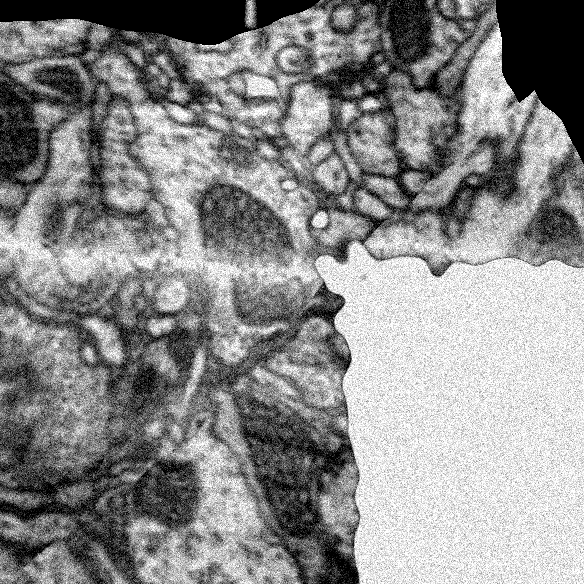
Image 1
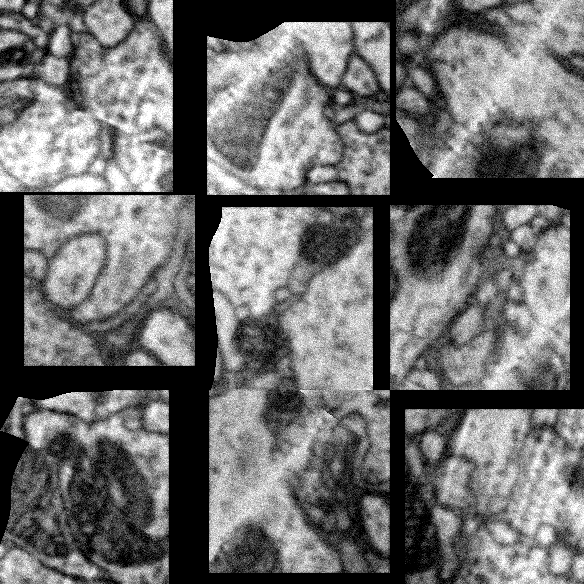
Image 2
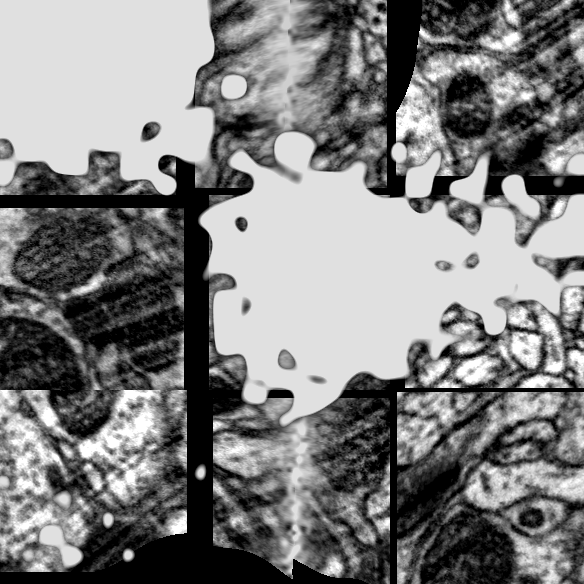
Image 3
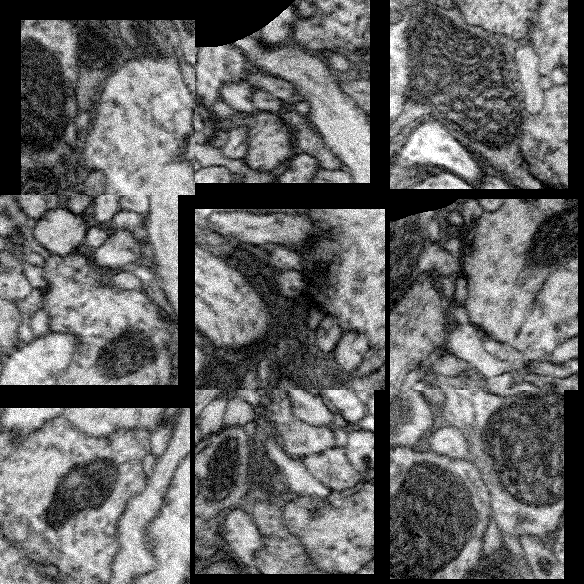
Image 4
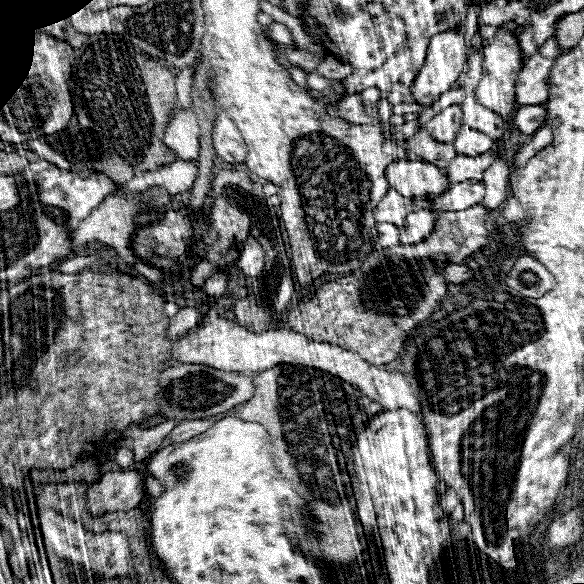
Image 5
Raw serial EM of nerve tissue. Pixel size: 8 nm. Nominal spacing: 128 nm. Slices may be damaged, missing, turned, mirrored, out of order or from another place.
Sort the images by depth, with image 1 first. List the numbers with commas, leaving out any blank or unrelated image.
1, 5, 3, 4, 2

